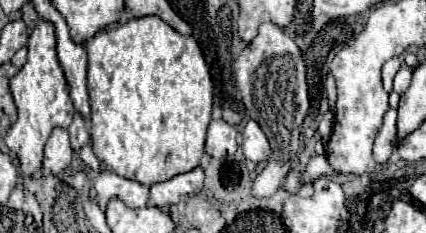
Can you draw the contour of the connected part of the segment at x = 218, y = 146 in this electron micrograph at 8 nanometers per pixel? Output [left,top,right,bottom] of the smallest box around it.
[206,119,238,157]

